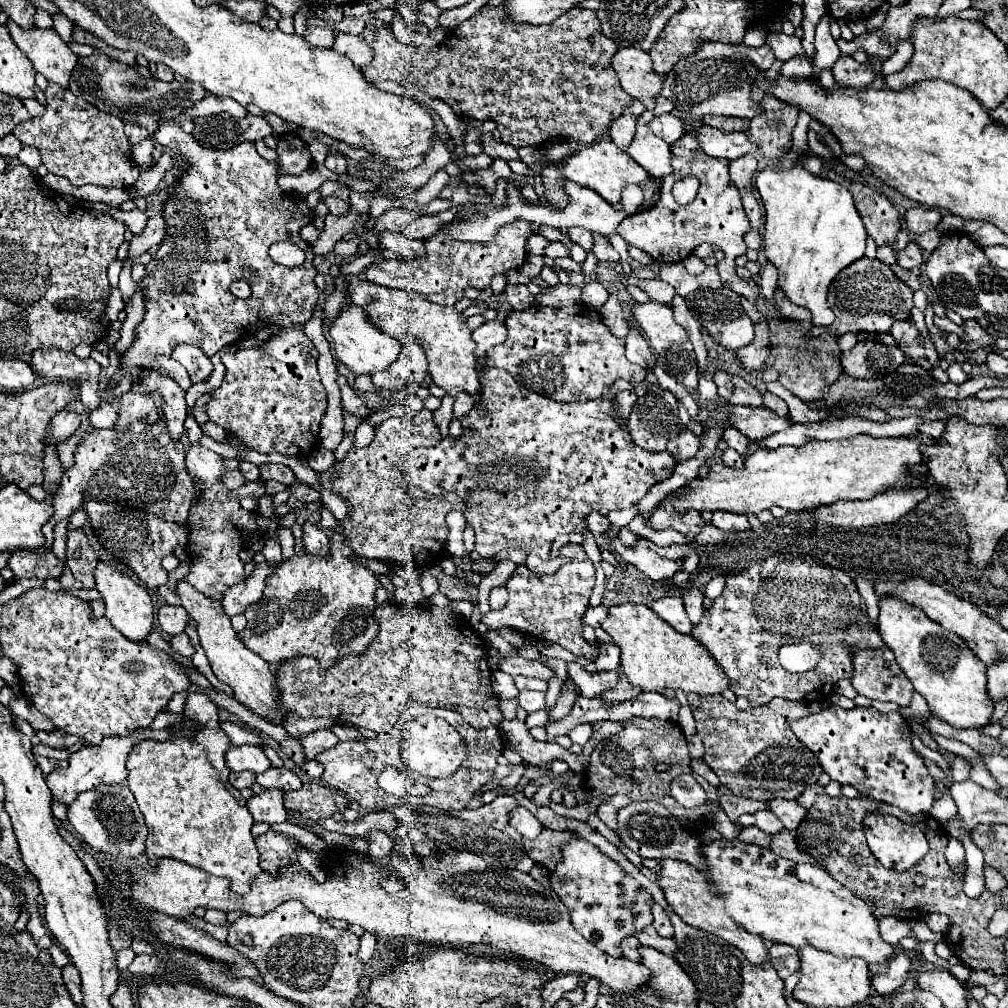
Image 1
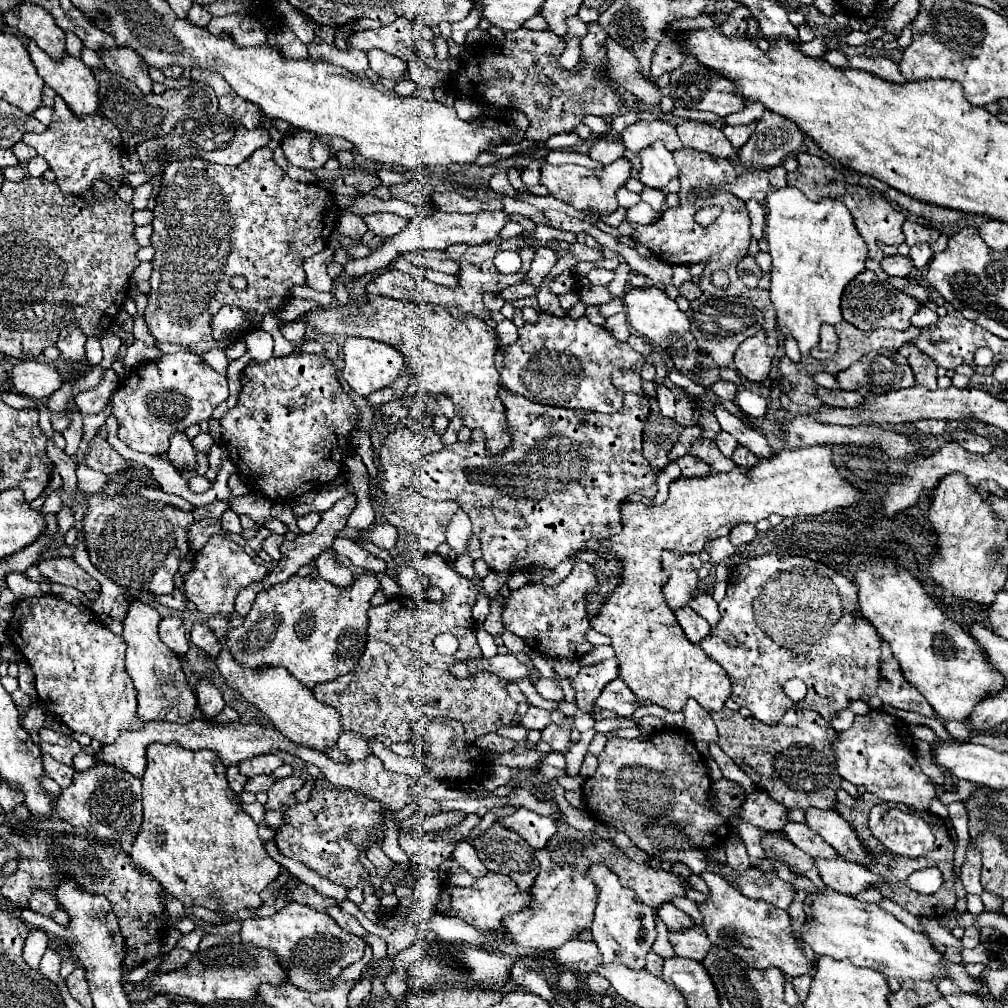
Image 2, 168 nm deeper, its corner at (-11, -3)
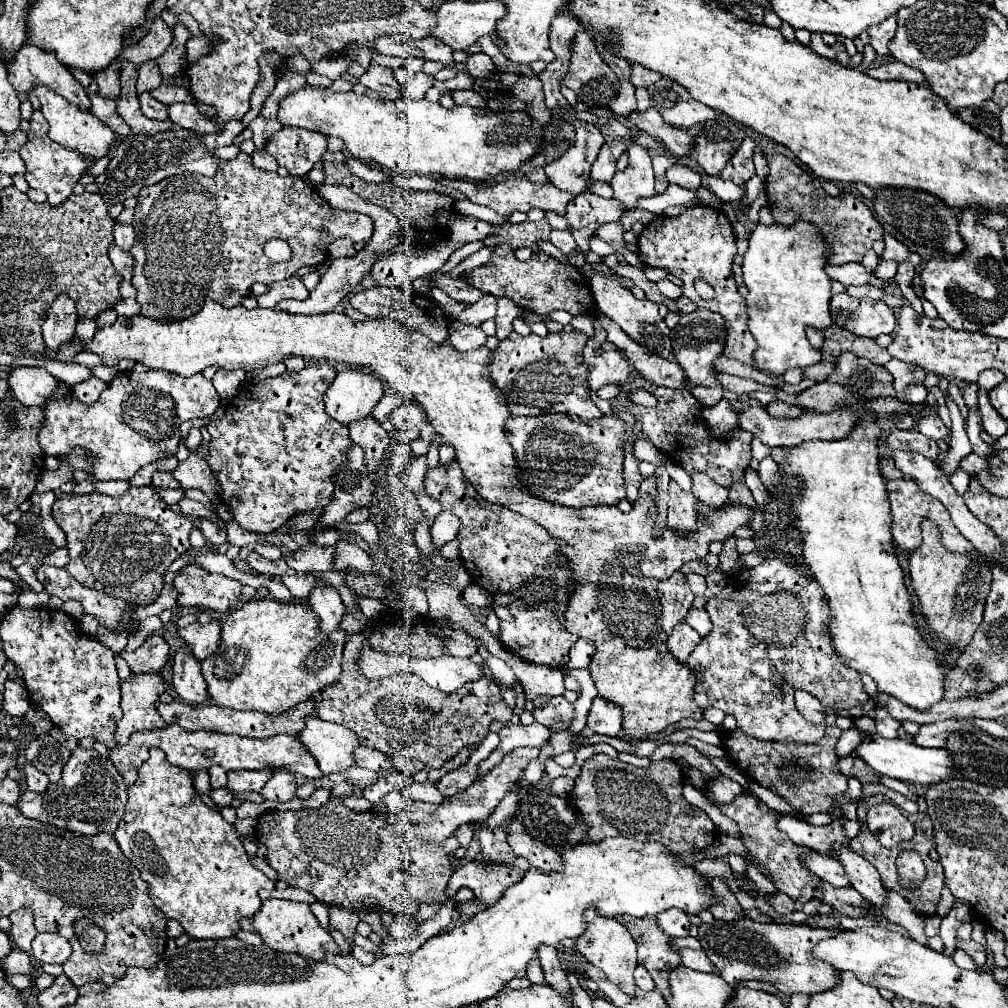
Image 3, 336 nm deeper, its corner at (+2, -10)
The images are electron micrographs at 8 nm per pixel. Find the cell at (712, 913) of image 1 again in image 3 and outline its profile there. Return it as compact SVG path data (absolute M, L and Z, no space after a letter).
M747 915L743 917L743 919L737 919L737 921L715 921L715 923L711 923L711 925L707 925L707 923L703 923L703 925L699 925L699 943L701 943L701 947L703 947L703 951L707 953L707 957L711 959L711 963L717 967L717 971L719 971L719 975L729 983L729 985L735 985L737 981L747 981L747 979L759 979L759 981L769 981L769 983L773 983L783 995L793 995L793 993L807 993L807 995L813 995L813 993L819 993L819 991L825 991L825 989L831 989L831 987L835 987L837 985L837 975L839 975L839 971L835 969L835 967L831 967L829 963L825 963L825 961L819 961L819 959L813 959L811 957L811 949L821 941L821 939L825 939L825 937L831 937L831 935L835 935L835 931L837 929L841 929L841 927L835 927L835 929L811 929L811 927L807 927L807 925L787 925L787 923L755 923L755 921L751 921Z

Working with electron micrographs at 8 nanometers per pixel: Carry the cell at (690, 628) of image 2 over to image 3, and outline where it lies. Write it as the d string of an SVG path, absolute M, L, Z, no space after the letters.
M679 623L679 627L675 627L675 631L671 631L671 635L667 639L667 647L673 653L673 657L677 657L681 663L685 663L693 651L693 647L699 641L701 641L701 635L697 631L693 631L687 623Z

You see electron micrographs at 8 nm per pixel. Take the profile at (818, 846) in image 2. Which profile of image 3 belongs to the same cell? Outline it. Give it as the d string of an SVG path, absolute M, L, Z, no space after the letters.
M809 851L801 859L801 863L807 865L813 875L825 879L833 887L847 887L849 885L849 879L847 879L841 863L837 859L833 859L831 855L823 855L819 851Z

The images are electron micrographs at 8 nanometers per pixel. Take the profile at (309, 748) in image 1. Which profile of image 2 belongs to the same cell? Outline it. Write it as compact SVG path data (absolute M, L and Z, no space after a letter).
M344 732L344 736L340 736L336 748L346 754L352 760L364 760L368 756L372 756L372 750L368 746L368 740L362 736L356 736L352 732Z

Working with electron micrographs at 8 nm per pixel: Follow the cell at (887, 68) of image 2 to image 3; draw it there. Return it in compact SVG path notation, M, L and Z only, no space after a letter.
M885 63L881 67L873 67L867 71L869 77L873 79L879 79L879 81L915 81L915 83L925 83L925 77L913 69L913 67L907 67L903 63Z

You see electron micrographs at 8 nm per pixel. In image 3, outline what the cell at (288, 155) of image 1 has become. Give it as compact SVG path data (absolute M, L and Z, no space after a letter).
M283 127L269 139L265 151L291 175L307 175L327 151L327 137L307 129Z

